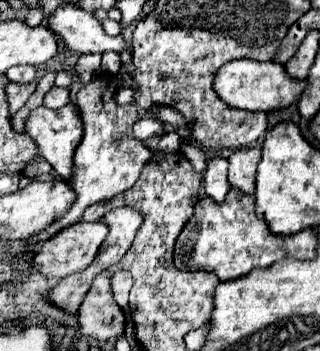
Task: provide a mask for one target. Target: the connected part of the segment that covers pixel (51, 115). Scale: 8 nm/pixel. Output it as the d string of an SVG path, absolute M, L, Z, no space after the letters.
M68 104L60 110L48 110L44 106L40 106L38 110L34 110L30 114L30 118L26 120L26 132L34 138L34 142L38 144L40 148L40 154L44 160L48 160L52 164L52 168L56 170L56 174L68 182L70 176L72 176L72 156L74 156L74 150L76 146L80 144L82 140L82 134L84 134L84 124L80 120L80 114L76 110L74 104Z

